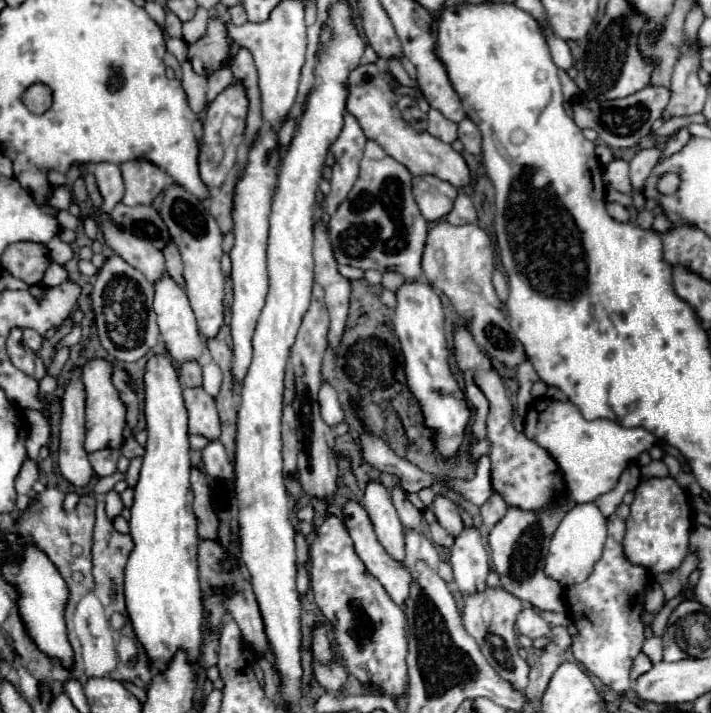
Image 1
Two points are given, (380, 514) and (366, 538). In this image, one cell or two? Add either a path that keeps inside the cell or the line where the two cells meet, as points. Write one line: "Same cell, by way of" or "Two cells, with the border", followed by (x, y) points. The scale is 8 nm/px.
Two cells, with the border (361, 501), (374, 524), (374, 531), (382, 547), (394, 559), (403, 562)

